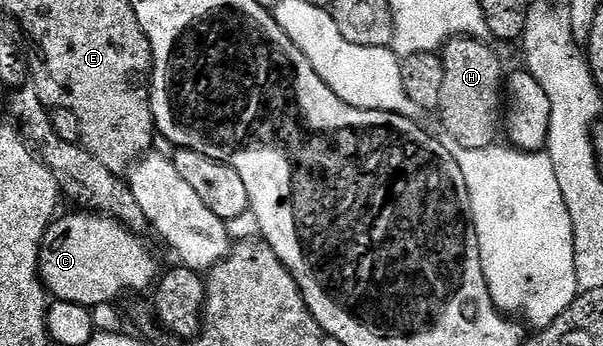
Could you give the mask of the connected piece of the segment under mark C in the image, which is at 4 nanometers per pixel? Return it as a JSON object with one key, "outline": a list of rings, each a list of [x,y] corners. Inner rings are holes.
{"outline":[[[90,211],[71,213],[68,217],[62,217],[51,222],[43,236],[43,247],[39,252],[40,276],[48,294],[54,300],[90,307],[101,303],[118,302],[117,299],[122,293],[139,293],[142,289],[150,290],[156,284],[161,273],[159,261],[141,241],[143,239],[131,229],[127,229],[109,216]]]}

